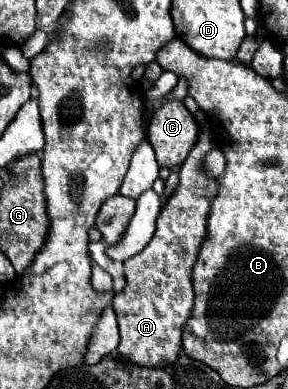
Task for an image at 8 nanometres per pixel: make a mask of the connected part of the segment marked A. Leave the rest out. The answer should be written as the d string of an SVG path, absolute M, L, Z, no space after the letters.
M200 130L192 152L180 166L176 192L162 204L152 240L142 252L124 262L126 286L114 294L112 306L120 326L118 354L132 364L166 368L174 366L182 352L182 328L194 308L192 266L206 238L210 204L218 196L218 180L204 172L204 158L212 148L212 134Z

